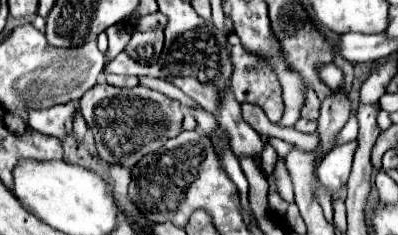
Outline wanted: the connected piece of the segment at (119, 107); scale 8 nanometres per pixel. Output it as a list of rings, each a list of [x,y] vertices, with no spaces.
[[[97,84],[83,94],[79,110],[95,136],[99,156],[109,164],[125,168],[133,168],[145,154],[157,152],[169,138],[175,138],[181,132],[183,122],[183,110],[177,100],[145,86],[115,88]]]

